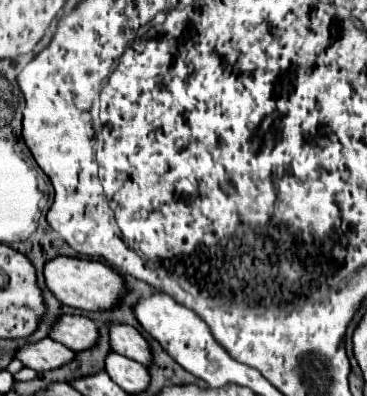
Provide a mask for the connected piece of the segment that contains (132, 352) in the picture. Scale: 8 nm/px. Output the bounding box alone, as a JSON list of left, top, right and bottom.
[110,323,152,367]

